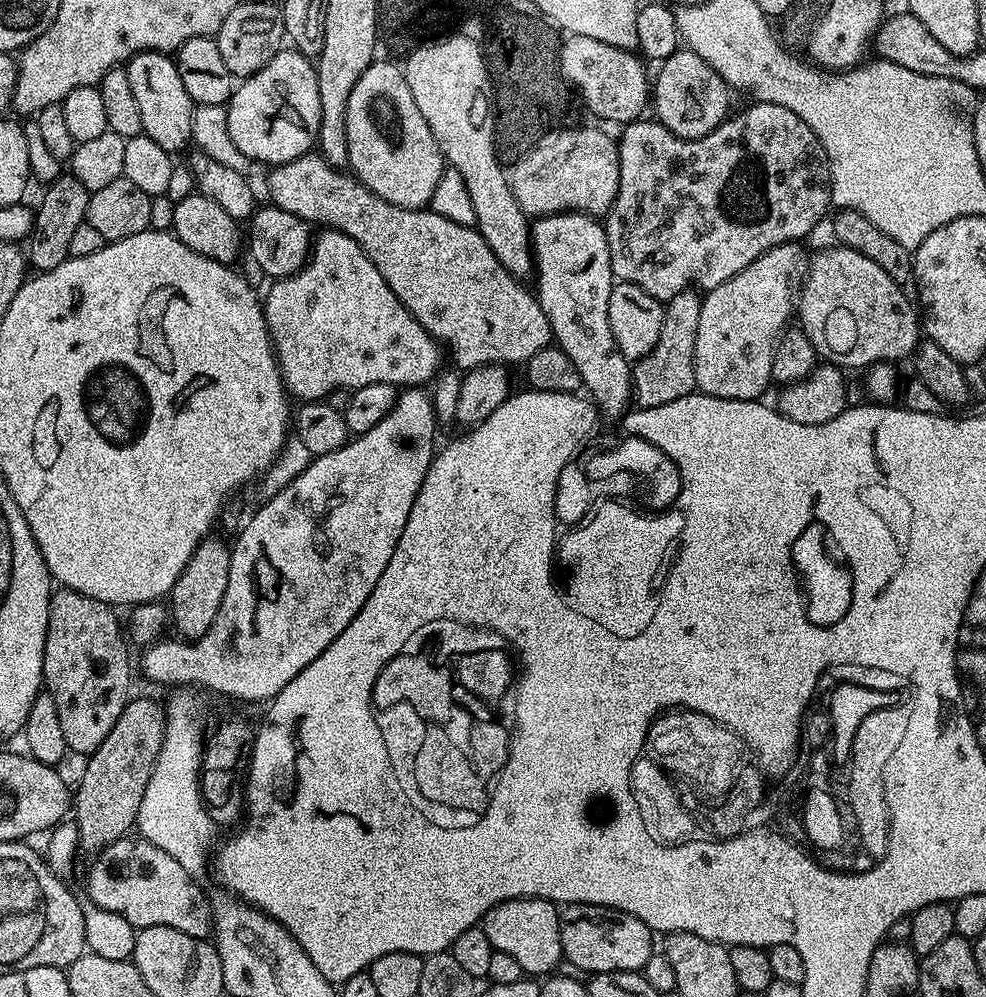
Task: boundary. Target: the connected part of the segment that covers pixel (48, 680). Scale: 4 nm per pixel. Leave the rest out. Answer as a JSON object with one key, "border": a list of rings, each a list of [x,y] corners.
{"border":[[[63,586],[57,587],[52,594],[44,647],[43,687],[54,698],[54,706],[58,706],[58,722],[62,722],[62,734],[66,737],[66,746],[72,754],[91,754],[98,750],[130,699],[128,687],[132,684],[134,668],[133,665],[132,668],[128,665],[128,648],[124,645],[126,632],[125,629],[124,632],[120,629],[116,612],[117,609],[111,604]]]}

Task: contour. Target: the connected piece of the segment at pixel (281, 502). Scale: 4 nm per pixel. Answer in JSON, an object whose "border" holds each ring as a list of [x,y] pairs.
{"border":[[[408,386],[397,395],[396,405],[390,410],[390,414],[386,418],[382,418],[382,422],[378,422],[378,426],[374,426],[370,430],[359,433],[355,438],[349,439],[347,444],[343,444],[338,450],[334,450],[325,456],[317,456],[306,466],[306,470],[302,470],[302,474],[298,474],[290,483],[285,486],[280,492],[271,493],[267,497],[268,501],[253,514],[248,520],[248,525],[240,532],[240,537],[236,540],[236,545],[231,545],[232,561],[230,562],[229,570],[229,585],[226,588],[225,597],[222,599],[221,608],[217,612],[217,616],[213,620],[213,624],[209,626],[202,636],[195,642],[181,642],[176,640],[159,639],[143,649],[144,657],[140,660],[140,668],[138,664],[138,672],[145,676],[146,679],[152,680],[156,676],[156,664],[161,664],[164,667],[164,680],[168,684],[176,684],[172,686],[196,686],[192,684],[202,684],[206,688],[210,688],[214,692],[218,692],[222,696],[237,696],[240,700],[264,700],[263,702],[271,701],[272,697],[278,695],[287,684],[299,674],[303,668],[310,666],[310,662],[314,662],[314,658],[318,658],[318,654],[322,654],[322,650],[326,650],[326,646],[330,646],[330,642],[334,642],[334,638],[338,638],[338,634],[342,634],[342,630],[346,630],[346,626],[350,626],[350,622],[358,614],[358,610],[362,610],[362,606],[366,602],[366,598],[370,598],[370,590],[374,590],[374,586],[378,586],[378,578],[382,578],[382,570],[386,570],[386,566],[390,562],[390,558],[394,554],[394,550],[398,546],[398,538],[402,538],[402,530],[406,530],[406,518],[410,518],[410,506],[414,506],[414,498],[418,498],[418,490],[422,486],[422,482],[426,478],[428,468],[432,464],[434,455],[434,447],[432,443],[436,440],[436,430],[438,431],[438,423],[436,420],[435,408],[432,405],[431,395],[420,386]]]}

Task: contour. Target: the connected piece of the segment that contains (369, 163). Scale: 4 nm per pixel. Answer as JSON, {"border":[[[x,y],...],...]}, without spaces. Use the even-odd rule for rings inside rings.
{"border":[[[383,58],[377,59],[364,71],[362,78],[354,82],[350,102],[346,102],[346,138],[348,168],[357,180],[378,194],[378,198],[394,206],[417,210],[427,209],[431,205],[434,186],[438,186],[438,178],[442,178],[446,161],[434,134],[430,134],[430,126],[426,126],[426,118],[422,118],[422,110],[418,110],[418,102],[414,102],[414,94],[410,94],[410,86],[399,63],[391,64]]]}

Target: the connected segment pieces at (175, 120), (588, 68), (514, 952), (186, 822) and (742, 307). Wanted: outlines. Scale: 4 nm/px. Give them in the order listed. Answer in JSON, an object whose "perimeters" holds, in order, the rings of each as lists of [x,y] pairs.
{"perimeters":[[[[139,52],[133,56],[126,65],[130,87],[134,89],[134,99],[138,102],[138,110],[142,114],[143,135],[154,138],[162,150],[173,154],[179,154],[184,147],[191,145],[191,120],[194,105],[190,94],[186,94],[186,85],[182,82],[182,74],[178,74],[178,66],[175,59],[167,52]]],[[[569,35],[562,55],[568,75],[584,88],[592,108],[610,117],[611,123],[623,126],[645,115],[644,107],[650,104],[650,72],[648,76],[645,61],[635,51],[606,46],[598,38]]],[[[518,896],[515,900],[496,904],[484,915],[482,927],[493,949],[511,954],[529,977],[544,978],[557,971],[564,951],[560,937],[560,912],[551,900],[542,900],[539,896]]],[[[176,690],[166,701],[167,724],[164,730],[164,741],[160,753],[157,754],[156,764],[146,785],[146,792],[142,795],[141,806],[138,807],[135,827],[139,835],[149,840],[158,850],[166,850],[178,866],[182,866],[191,876],[199,877],[204,867],[209,867],[208,851],[212,848],[212,839],[218,832],[218,825],[212,821],[208,813],[208,806],[204,802],[204,795],[200,793],[200,762],[204,759],[206,743],[206,728],[204,732],[204,708],[192,690]]],[[[793,242],[771,248],[722,286],[707,289],[700,302],[702,318],[698,318],[698,339],[694,342],[696,386],[704,395],[760,400],[773,383],[774,350],[789,327],[788,319],[793,319],[794,289],[806,264],[806,252],[804,256],[800,247]]]]}

